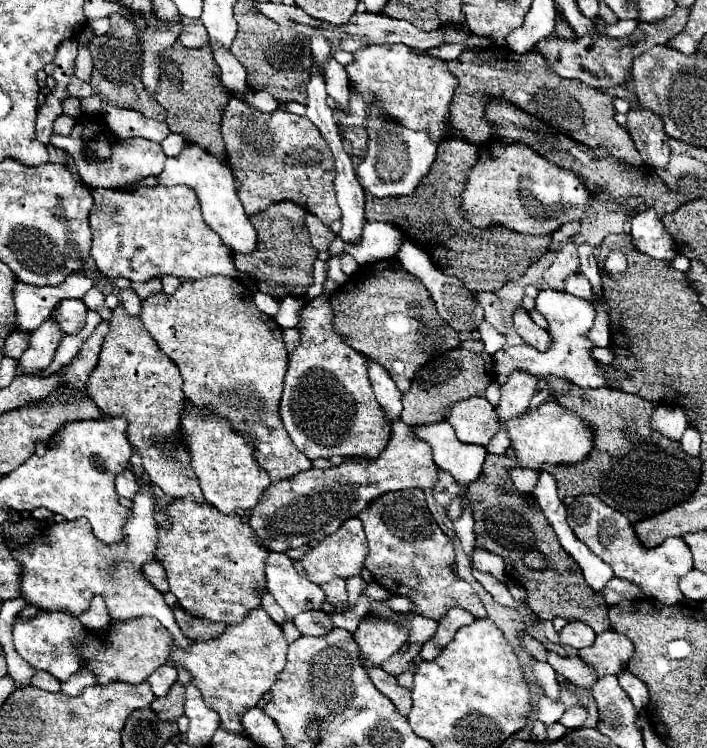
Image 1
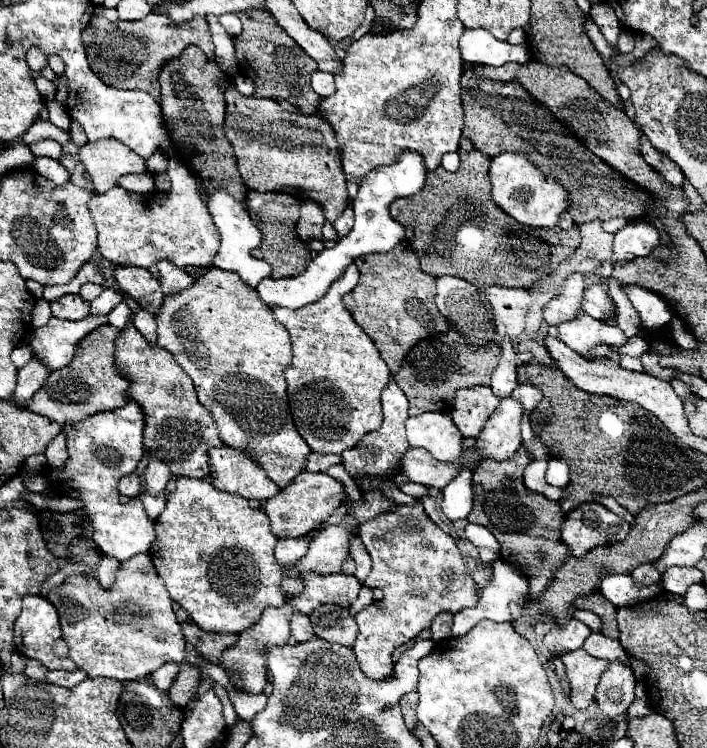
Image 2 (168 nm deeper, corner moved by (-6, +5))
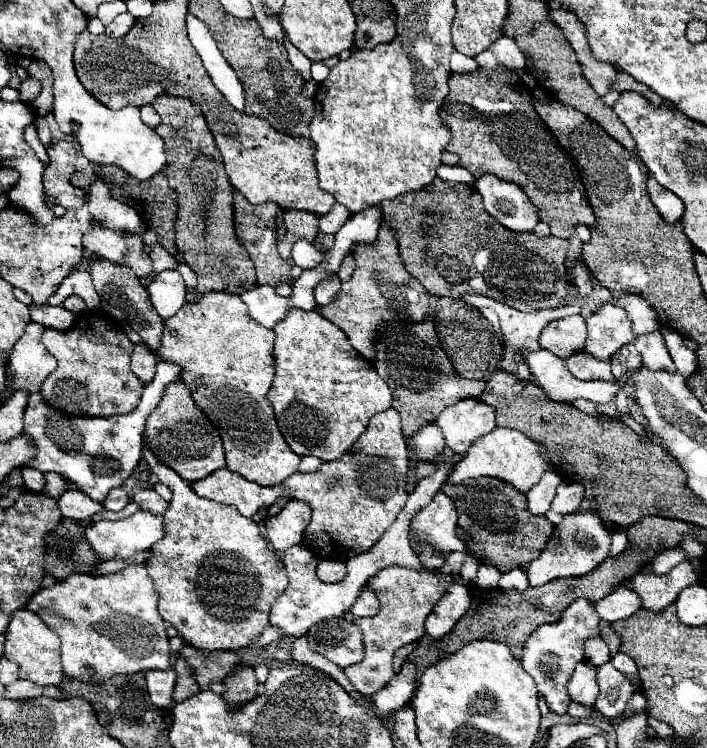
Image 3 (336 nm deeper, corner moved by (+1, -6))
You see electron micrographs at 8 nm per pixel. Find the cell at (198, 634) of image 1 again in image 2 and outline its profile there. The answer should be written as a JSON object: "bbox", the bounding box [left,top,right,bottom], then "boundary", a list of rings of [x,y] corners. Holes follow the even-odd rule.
{"bbox":[182,622,238,664],"boundary":[[[182,622],[182,632],[186,636],[186,642],[198,652],[202,654],[206,660],[218,664],[222,652],[236,644],[238,634],[230,634],[230,632],[206,632],[202,628],[198,628],[194,622]]]}

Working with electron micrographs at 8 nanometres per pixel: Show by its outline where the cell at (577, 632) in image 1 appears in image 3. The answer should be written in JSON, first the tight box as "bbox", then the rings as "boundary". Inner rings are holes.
{"bbox":[519,599,601,715],"boundary":[[[579,599],[563,611],[559,621],[537,627],[529,635],[527,643],[523,645],[523,655],[519,659],[521,667],[535,679],[539,695],[545,697],[549,711],[557,715],[567,713],[567,705],[571,703],[571,697],[567,693],[567,681],[571,679],[575,665],[585,659],[583,643],[591,637],[601,637],[599,623],[601,623],[601,617],[595,611],[595,605],[587,599]]]}

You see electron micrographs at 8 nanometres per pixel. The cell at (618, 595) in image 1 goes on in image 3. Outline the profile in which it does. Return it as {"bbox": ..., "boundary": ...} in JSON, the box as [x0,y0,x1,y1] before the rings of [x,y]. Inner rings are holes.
{"bbox":[651,547,687,575],"boundary":[[[681,547],[665,549],[665,551],[661,551],[661,553],[653,559],[651,569],[653,569],[655,573],[659,573],[659,575],[665,575],[665,573],[669,573],[675,565],[679,565],[679,563],[685,561],[685,559],[687,559],[687,553],[685,553]]]}

